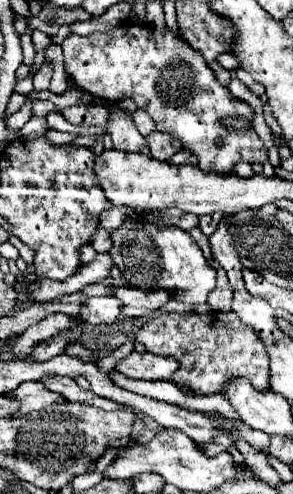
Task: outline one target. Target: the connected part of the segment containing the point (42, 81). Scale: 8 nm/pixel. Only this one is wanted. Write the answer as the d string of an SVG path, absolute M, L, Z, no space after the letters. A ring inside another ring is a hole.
M45 61L41 65L41 69L33 75L33 85L35 85L35 91L43 91L49 87L49 81L51 81L51 75L53 75L53 67Z

